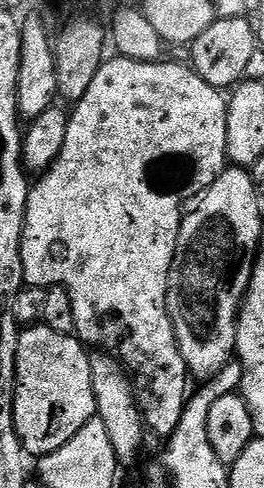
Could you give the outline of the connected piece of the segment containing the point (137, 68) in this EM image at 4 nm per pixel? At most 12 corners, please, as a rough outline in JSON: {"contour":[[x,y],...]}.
{"contour":[[108,59],[30,185],[22,283],[71,299],[168,438],[185,198],[225,156],[194,67]]}

